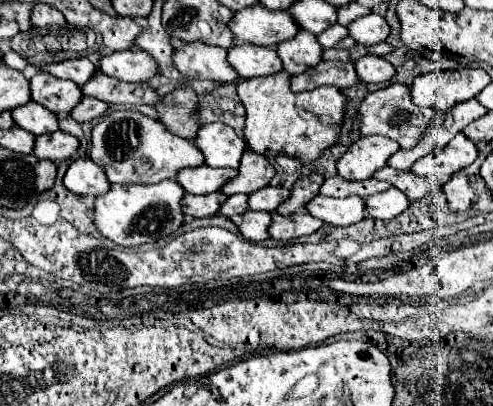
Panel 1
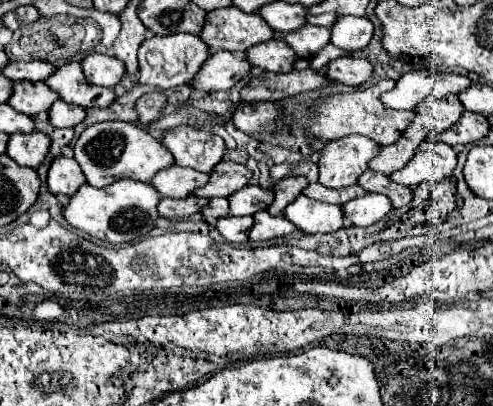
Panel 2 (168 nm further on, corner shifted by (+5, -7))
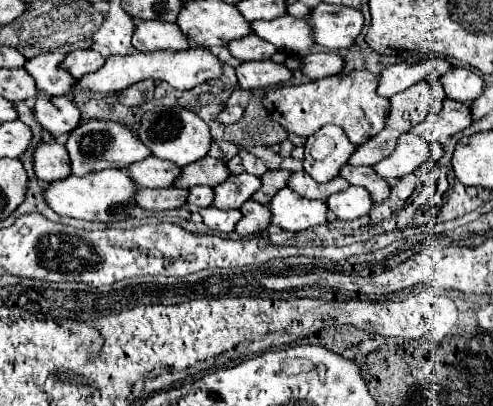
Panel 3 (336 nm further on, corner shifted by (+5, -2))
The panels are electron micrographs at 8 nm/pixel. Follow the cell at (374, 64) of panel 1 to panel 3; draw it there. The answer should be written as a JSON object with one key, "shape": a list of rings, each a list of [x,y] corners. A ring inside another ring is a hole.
{"shape":[[[312,53],[304,57],[302,73],[310,79],[324,79],[344,71],[344,57],[338,53]]]}

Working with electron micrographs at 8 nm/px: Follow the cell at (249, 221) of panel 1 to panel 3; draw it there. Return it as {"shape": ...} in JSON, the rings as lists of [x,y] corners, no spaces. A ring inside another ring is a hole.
{"shape":[[[206,207],[200,211],[202,221],[212,229],[212,231],[220,231],[220,233],[232,233],[236,223],[242,219],[242,213],[238,209],[234,211],[222,211],[216,207]]]}

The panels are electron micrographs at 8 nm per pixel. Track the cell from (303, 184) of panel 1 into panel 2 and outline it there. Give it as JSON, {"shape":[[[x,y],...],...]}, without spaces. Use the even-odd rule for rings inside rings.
{"shape":[[[286,176],[280,182],[276,182],[274,190],[274,202],[268,208],[268,214],[272,216],[282,216],[282,210],[296,200],[296,196],[302,194],[302,190],[306,188],[306,178],[304,176]]]}

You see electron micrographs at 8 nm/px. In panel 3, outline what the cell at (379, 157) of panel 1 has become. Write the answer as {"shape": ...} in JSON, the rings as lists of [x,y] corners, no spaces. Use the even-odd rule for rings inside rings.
{"shape":[[[326,125],[318,133],[306,139],[304,145],[304,169],[318,183],[332,181],[340,175],[340,169],[348,163],[356,145],[350,143],[340,127]]]}

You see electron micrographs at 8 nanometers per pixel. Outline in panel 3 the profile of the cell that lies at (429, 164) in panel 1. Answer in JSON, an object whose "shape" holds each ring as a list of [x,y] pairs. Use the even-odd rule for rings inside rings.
{"shape":[[[406,133],[402,135],[402,139],[398,139],[398,147],[394,149],[394,153],[374,165],[374,171],[384,179],[394,181],[416,171],[428,159],[428,155],[430,143],[414,133]]]}

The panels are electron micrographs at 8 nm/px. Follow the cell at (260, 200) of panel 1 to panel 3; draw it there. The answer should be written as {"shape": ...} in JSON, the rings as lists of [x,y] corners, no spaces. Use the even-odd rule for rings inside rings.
{"shape":[[[250,173],[232,175],[226,183],[214,187],[214,193],[216,193],[214,207],[240,209],[248,199],[252,199],[252,195],[258,191],[258,187],[262,187],[262,181],[256,175],[250,175]]]}

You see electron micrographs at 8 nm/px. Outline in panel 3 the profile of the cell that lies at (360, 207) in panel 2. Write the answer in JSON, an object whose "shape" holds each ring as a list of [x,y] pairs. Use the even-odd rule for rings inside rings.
{"shape":[[[350,185],[346,191],[330,195],[326,205],[338,219],[352,221],[352,219],[358,219],[370,211],[372,199],[364,187]]]}

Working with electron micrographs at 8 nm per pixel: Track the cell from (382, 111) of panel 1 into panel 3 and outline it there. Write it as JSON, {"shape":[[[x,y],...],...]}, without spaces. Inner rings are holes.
{"shape":[[[352,71],[348,75],[324,77],[304,85],[278,87],[266,93],[266,99],[274,103],[274,115],[278,115],[278,123],[294,135],[310,137],[324,125],[332,123],[344,129],[354,145],[362,145],[370,137],[378,135],[388,121],[390,101],[376,93],[380,83],[380,75],[370,71]]]}

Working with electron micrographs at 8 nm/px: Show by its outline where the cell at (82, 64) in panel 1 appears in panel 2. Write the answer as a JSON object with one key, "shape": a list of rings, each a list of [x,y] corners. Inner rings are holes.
{"shape":[[[30,60],[30,62],[8,62],[2,68],[2,74],[6,74],[10,80],[46,80],[56,68],[48,62],[40,60]]]}

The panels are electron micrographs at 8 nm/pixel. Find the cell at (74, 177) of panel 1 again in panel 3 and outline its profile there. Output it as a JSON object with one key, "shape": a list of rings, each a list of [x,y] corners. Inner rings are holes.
{"shape":[[[40,143],[34,151],[34,171],[40,181],[52,183],[70,177],[70,157],[64,145]]]}

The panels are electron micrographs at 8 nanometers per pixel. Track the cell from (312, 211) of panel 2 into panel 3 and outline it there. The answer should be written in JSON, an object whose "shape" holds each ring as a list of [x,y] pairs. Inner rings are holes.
{"shape":[[[284,187],[282,191],[278,191],[278,195],[274,195],[274,199],[270,201],[270,211],[272,223],[286,231],[304,231],[328,221],[328,205],[324,201],[306,199],[290,187]]]}

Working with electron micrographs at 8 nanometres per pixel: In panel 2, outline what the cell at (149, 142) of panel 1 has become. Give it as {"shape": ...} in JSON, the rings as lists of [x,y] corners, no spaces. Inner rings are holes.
{"shape":[[[120,120],[98,122],[88,126],[74,146],[74,158],[80,164],[86,182],[96,188],[104,188],[106,184],[112,184],[120,178],[150,182],[158,170],[174,164],[170,152],[162,146],[160,140],[152,138],[146,130],[138,128],[136,124]]]}

